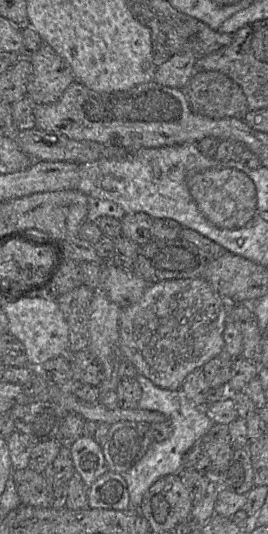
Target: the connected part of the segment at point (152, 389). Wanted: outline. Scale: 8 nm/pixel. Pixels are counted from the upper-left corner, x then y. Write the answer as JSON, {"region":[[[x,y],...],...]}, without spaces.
{"region":[[[137,374],[136,380],[142,389],[142,397],[138,403],[138,408],[148,411],[156,411],[164,414],[168,421],[170,422],[172,433],[164,441],[153,442],[149,447],[146,454],[137,462],[132,468],[130,468],[125,473],[120,473],[124,476],[128,493],[130,495],[131,508],[139,509],[143,497],[148,489],[160,478],[170,475],[177,474],[182,469],[182,458],[183,455],[195,444],[200,443],[202,437],[210,430],[210,428],[215,424],[202,409],[193,405],[182,392],[182,390],[170,391],[167,389],[160,388],[152,383],[149,379],[141,374]]]}

